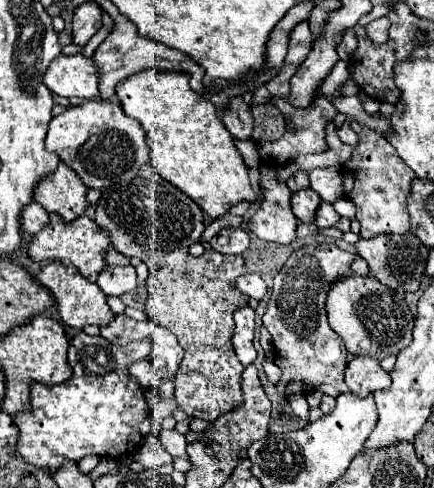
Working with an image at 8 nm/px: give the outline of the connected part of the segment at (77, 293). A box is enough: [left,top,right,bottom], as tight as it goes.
[35,262,115,330]

